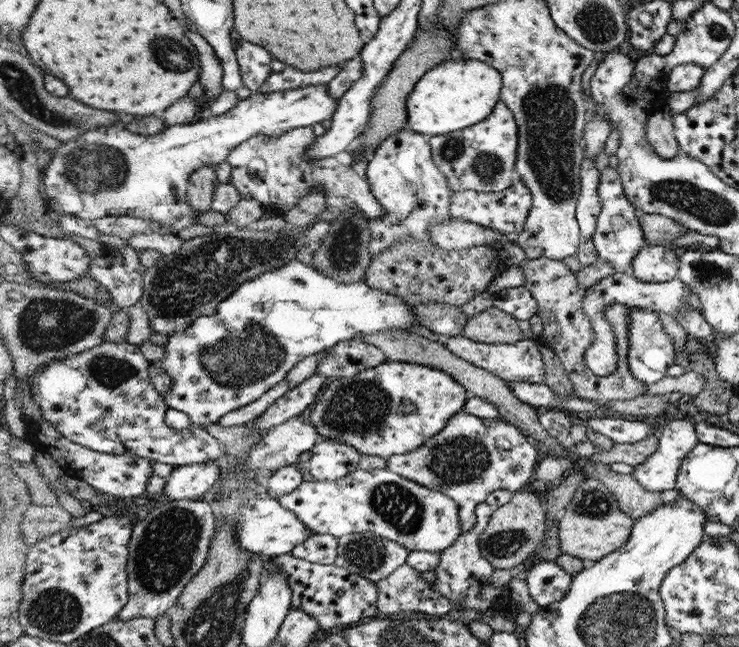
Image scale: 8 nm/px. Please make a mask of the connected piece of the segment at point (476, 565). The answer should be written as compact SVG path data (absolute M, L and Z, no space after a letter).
M487 503L479 504L479 506L476 507L475 515L478 517L476 519L476 526L472 527L472 529L468 530L465 534L462 534L451 547L439 554L440 563L435 570L437 580L431 585L434 586L434 589L438 589L438 593L441 596L448 598L451 604L453 604L456 599L464 597L462 604L464 609L476 609L482 613L492 610L494 603L480 598L480 590L482 590L484 586L490 585L490 580L495 569L486 558L483 558L479 546L480 537L484 533L484 529L488 526L493 511L494 508Z

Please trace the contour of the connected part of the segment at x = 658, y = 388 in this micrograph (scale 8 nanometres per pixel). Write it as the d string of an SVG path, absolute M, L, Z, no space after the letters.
M688 370L676 376L666 374L658 382L648 384L644 395L654 396L654 394L666 394L667 392L682 392L683 394L695 396L704 390L704 385L706 385L706 380L702 374Z

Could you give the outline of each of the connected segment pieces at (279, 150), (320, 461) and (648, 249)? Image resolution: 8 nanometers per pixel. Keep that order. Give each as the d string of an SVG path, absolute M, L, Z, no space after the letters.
M312 127L292 129L277 138L254 136L245 140L231 150L226 160L232 166L229 182L239 190L243 199L258 200L269 209L280 208L283 212L292 209L295 203L299 202L300 198L305 198L314 187L323 186L331 211L354 207L368 219L380 220L386 214L386 209L371 194L368 181L334 157L308 160L306 149L312 142Z
M321 437L311 451L308 472L316 480L342 479L359 468L359 459L362 458L362 454L352 445Z
M646 243L632 260L634 277L644 282L668 282L676 278L679 272L680 260L676 249Z

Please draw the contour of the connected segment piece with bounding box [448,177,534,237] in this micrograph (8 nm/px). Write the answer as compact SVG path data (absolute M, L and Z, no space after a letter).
M517 177L516 182L506 191L496 193L470 190L456 192L451 196L451 207L448 207L448 210L450 210L450 216L454 216L454 219L475 222L515 237L523 231L532 204L534 204L534 201L532 201L531 193L527 190L526 184Z

